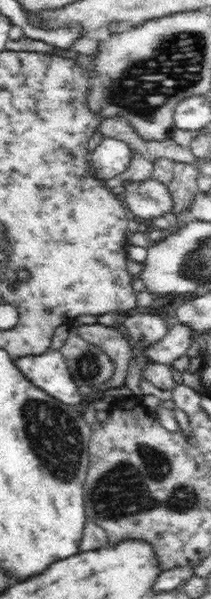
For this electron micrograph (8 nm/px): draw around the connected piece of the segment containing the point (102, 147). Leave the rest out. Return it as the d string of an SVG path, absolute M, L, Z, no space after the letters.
M105 137L90 153L90 158L96 178L105 182L124 173L130 166L131 149L122 140Z

